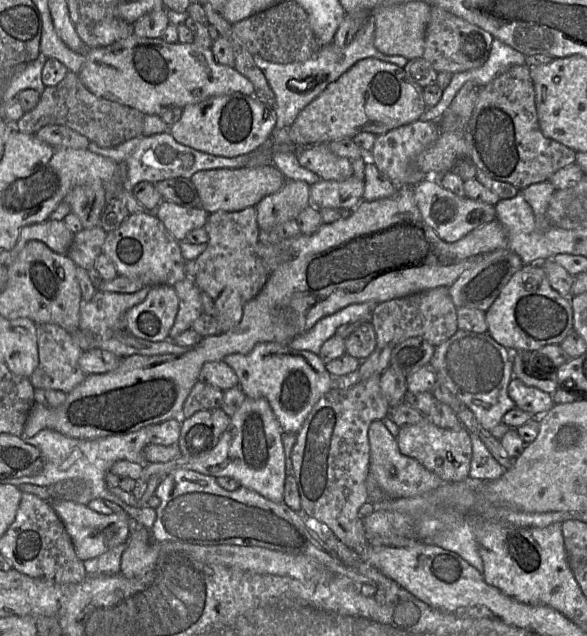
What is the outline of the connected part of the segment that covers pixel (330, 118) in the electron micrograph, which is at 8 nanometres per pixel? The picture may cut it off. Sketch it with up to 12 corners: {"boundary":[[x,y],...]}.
{"boundary":[[365,58],[300,112],[298,147],[420,120],[423,88]]}

